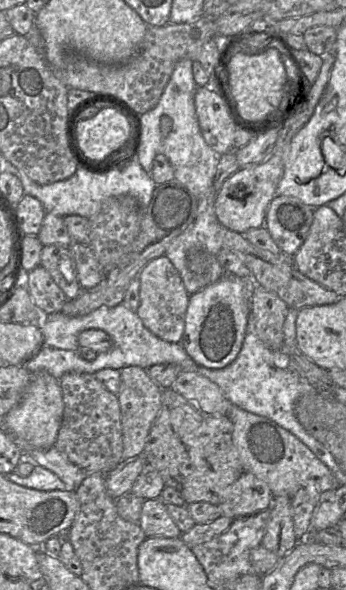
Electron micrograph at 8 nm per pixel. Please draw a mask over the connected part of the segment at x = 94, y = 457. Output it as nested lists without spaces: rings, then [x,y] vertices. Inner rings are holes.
[[[66,373],[60,379],[64,413],[55,446],[89,473],[108,473],[122,460],[123,438],[118,396],[90,373]]]

